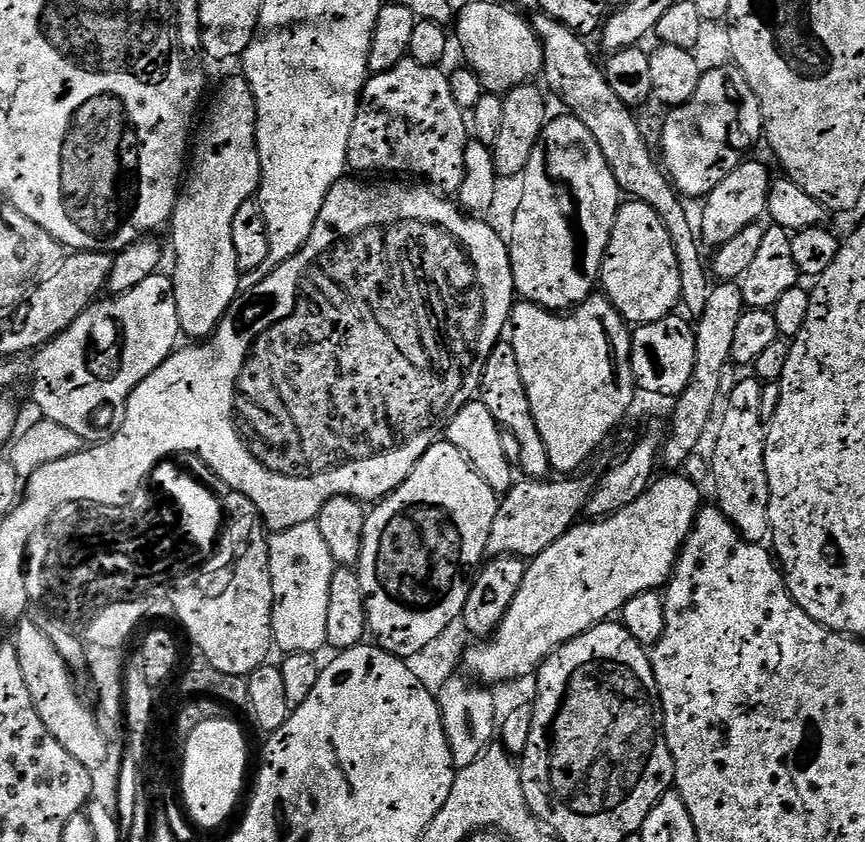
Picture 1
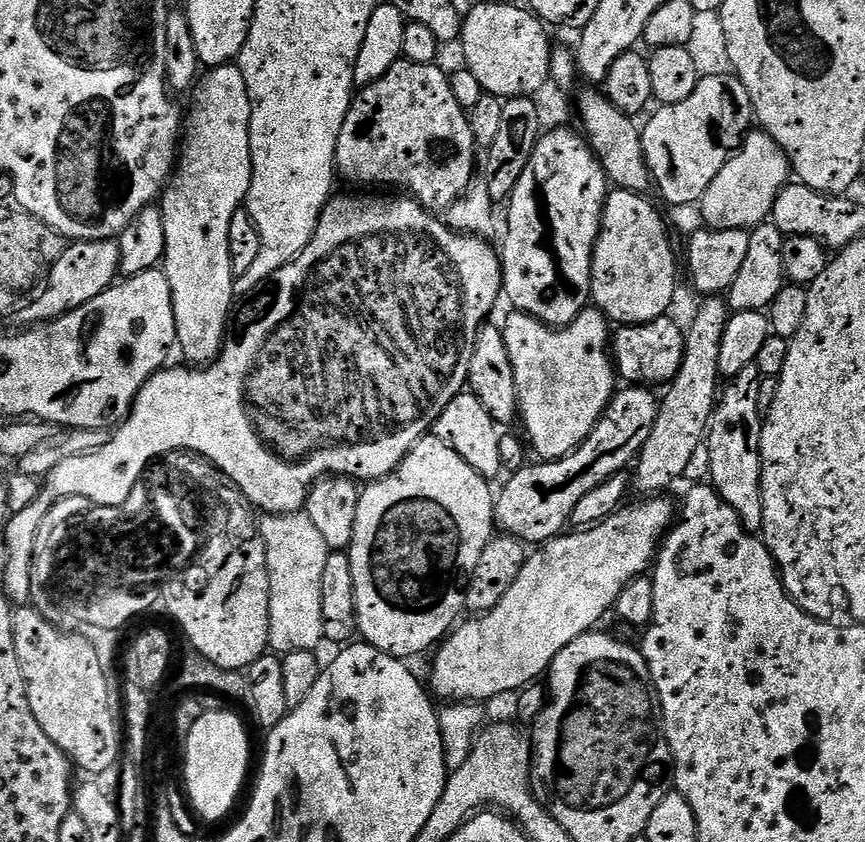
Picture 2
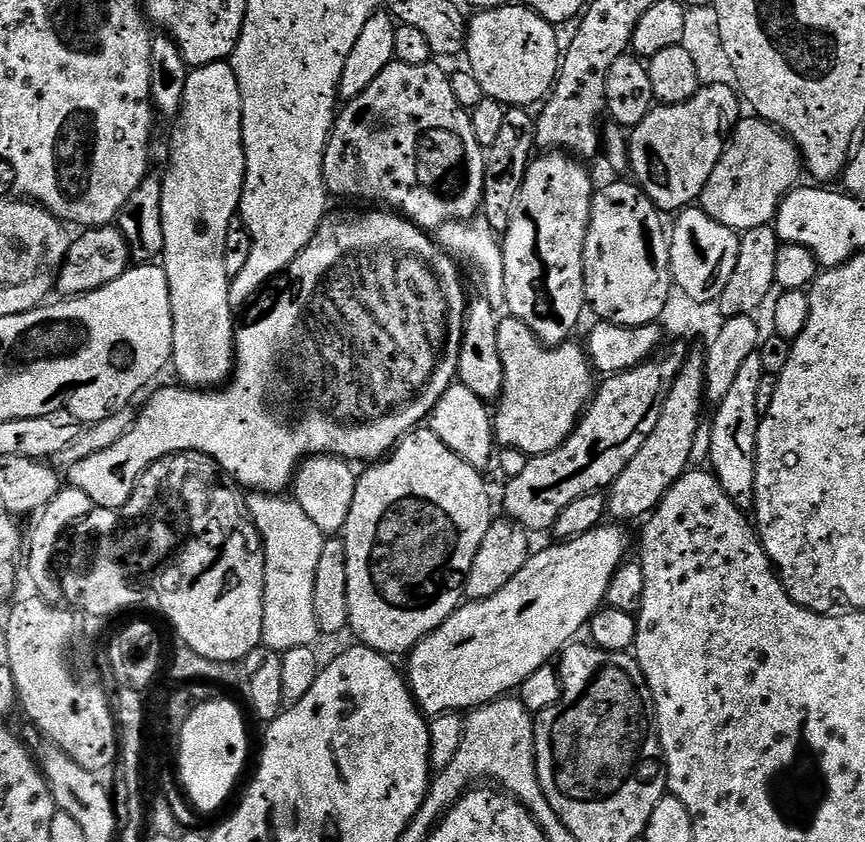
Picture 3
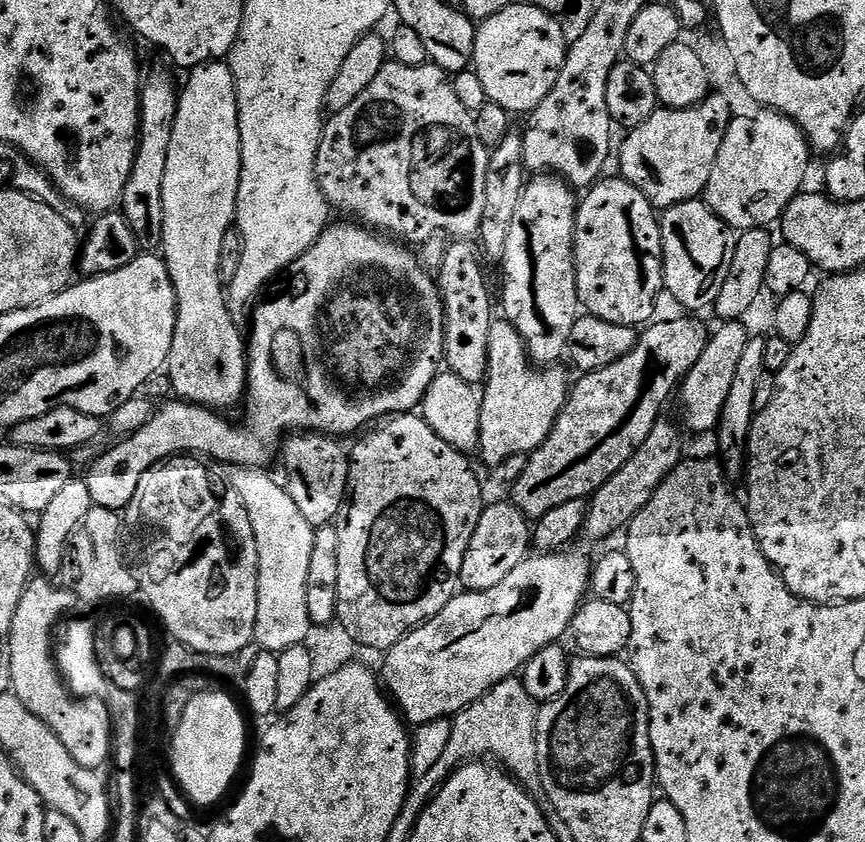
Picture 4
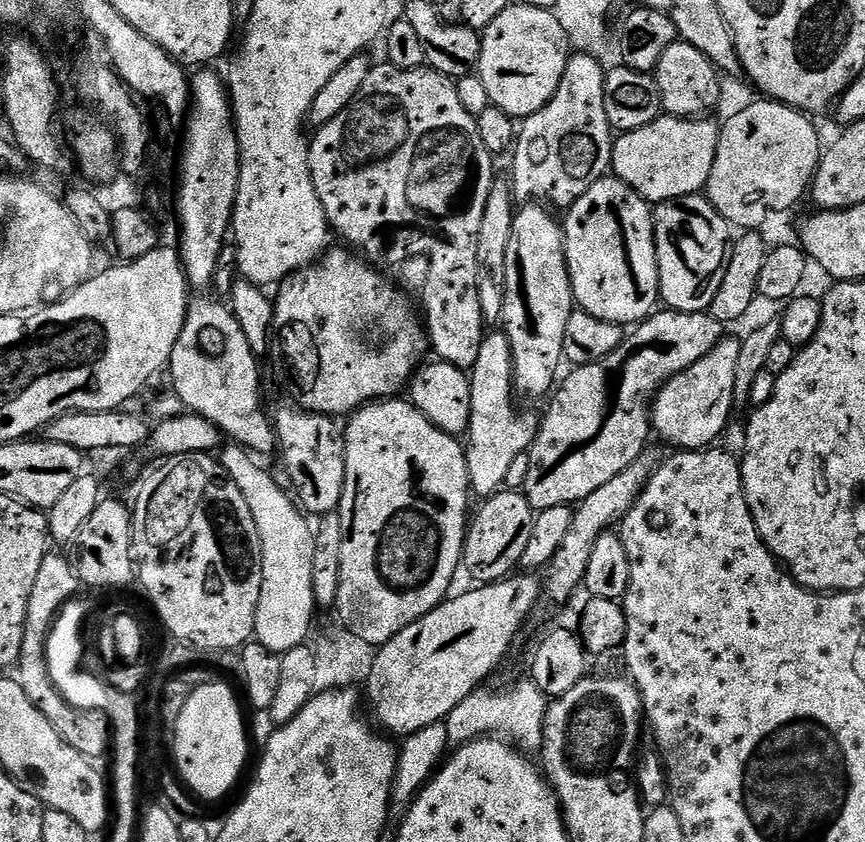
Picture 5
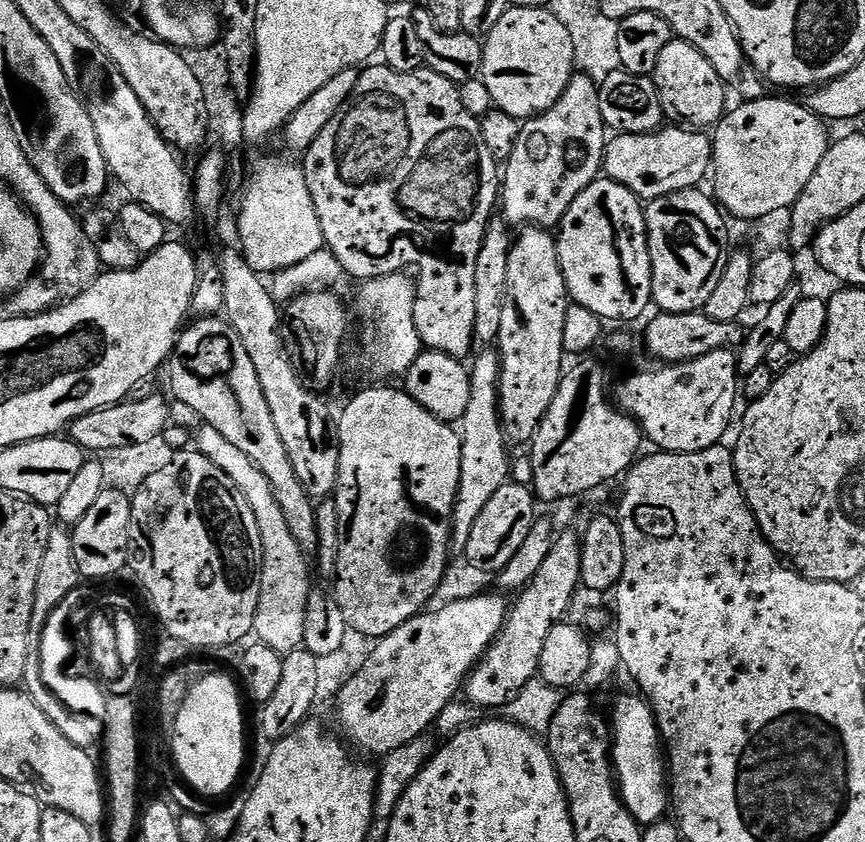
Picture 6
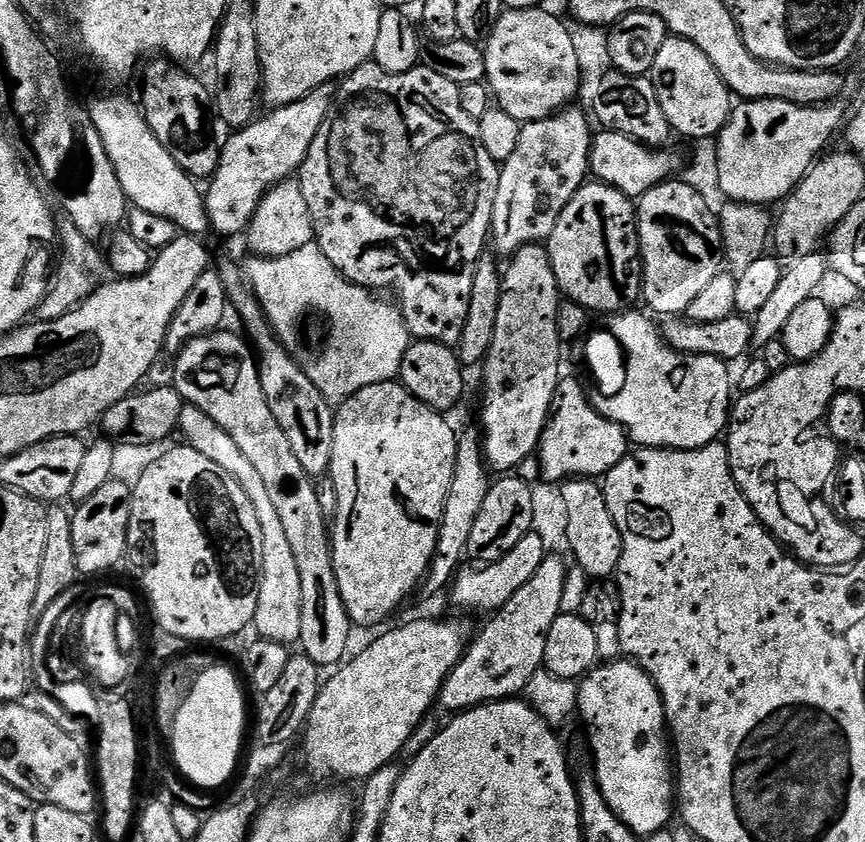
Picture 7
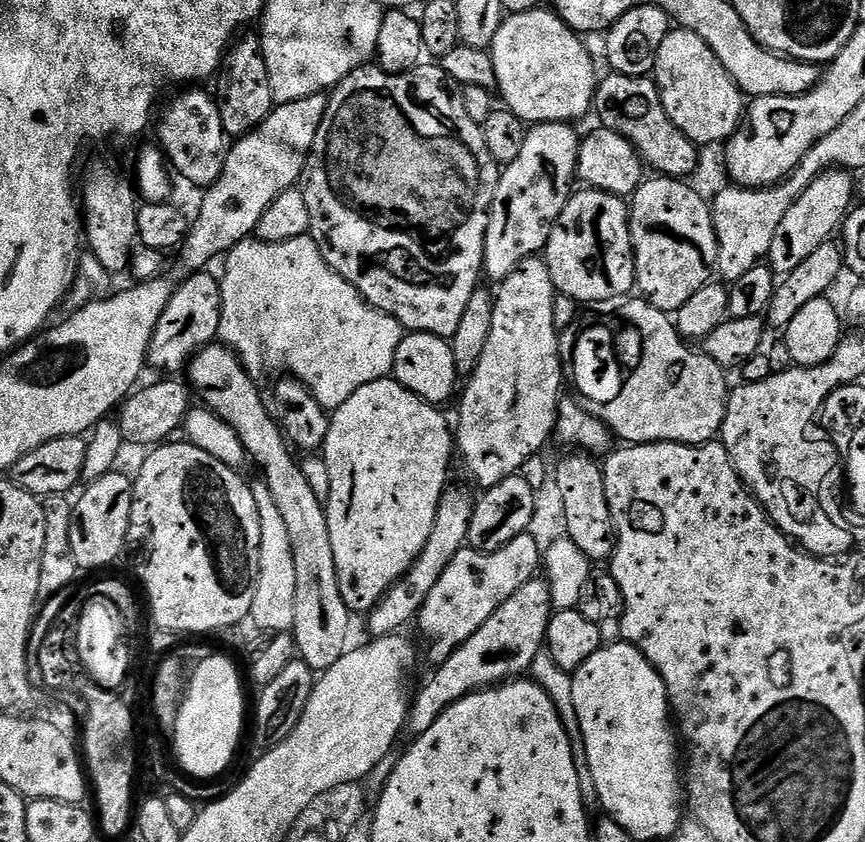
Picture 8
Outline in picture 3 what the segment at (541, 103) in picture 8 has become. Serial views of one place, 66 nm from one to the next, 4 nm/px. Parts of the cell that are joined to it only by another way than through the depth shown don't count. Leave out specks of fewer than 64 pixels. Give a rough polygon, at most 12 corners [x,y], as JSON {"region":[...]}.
{"region":[[520,2],[467,21],[485,97],[539,105],[560,74],[557,29]]}

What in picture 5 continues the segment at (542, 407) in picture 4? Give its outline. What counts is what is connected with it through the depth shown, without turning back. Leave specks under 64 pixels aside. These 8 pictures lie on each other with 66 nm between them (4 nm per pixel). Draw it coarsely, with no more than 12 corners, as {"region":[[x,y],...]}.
{"region":[[485,335],[470,370],[472,492],[504,488],[538,416],[516,409],[512,347]]}

